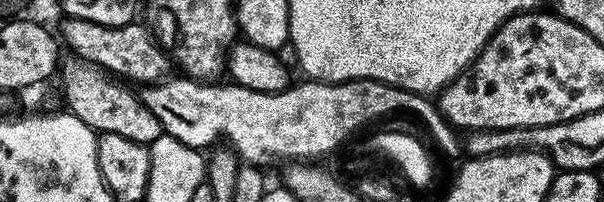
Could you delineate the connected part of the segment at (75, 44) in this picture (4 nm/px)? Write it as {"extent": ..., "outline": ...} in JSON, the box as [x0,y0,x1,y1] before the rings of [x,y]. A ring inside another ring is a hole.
{"extent":[63,18,173,85],"outline":[[[64,18],[63,35],[64,44],[71,46],[71,51],[85,63],[95,63],[104,71],[118,77],[123,81],[132,81],[138,85],[158,83],[170,76],[173,71],[173,60],[164,51],[163,46],[155,40],[154,35],[142,22],[132,21],[120,27],[97,25],[93,21],[84,19]]]}

